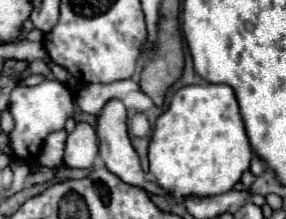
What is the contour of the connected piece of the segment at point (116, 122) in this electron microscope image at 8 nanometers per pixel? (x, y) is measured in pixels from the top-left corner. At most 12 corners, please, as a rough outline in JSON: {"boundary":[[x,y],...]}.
{"boundary":[[121,100],[97,118],[99,156],[129,186],[167,196],[147,184],[127,132]]}

